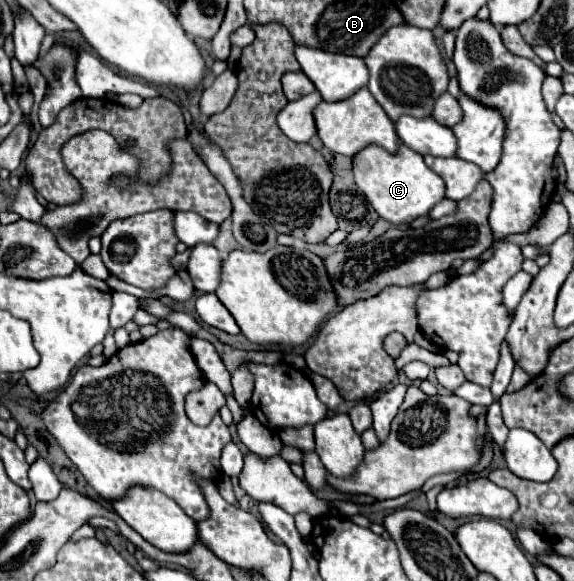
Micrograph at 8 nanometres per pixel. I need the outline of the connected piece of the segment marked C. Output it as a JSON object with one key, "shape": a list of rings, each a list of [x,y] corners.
{"shape":[[[371,146],[367,150],[361,150],[353,158],[353,174],[355,182],[365,194],[365,198],[371,202],[375,212],[391,222],[391,224],[407,224],[419,216],[427,216],[435,204],[439,204],[445,198],[445,184],[443,180],[427,168],[423,162],[423,156],[413,152],[407,146],[399,148],[399,154],[387,154],[387,150],[379,146]]]}

